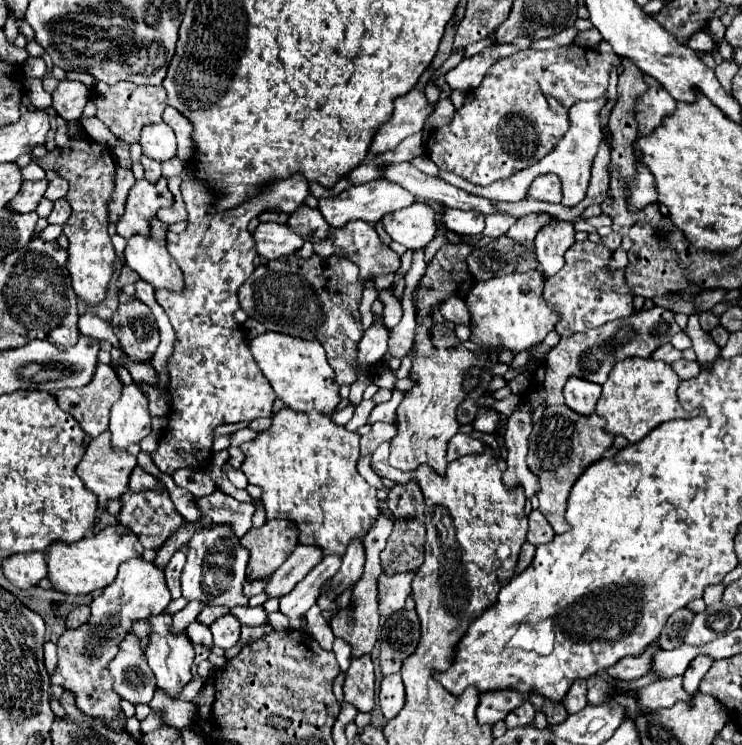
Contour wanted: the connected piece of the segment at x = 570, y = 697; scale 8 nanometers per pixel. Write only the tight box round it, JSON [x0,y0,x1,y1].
[562,681,588,713]

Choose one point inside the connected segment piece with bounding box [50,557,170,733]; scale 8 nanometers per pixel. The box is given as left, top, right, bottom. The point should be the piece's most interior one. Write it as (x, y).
(139, 592)

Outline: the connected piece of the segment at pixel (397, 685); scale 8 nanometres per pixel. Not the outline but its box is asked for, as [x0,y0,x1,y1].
[378,673,404,719]

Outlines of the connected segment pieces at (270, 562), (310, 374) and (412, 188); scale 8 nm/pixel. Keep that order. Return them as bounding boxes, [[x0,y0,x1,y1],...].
[[240,521,298,581],[248,331,340,415],[384,163,496,215]]

